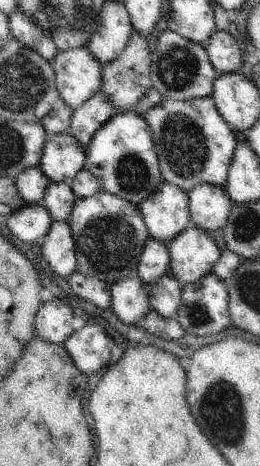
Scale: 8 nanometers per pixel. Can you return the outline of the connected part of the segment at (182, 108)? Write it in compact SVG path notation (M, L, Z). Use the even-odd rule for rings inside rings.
M212 95L189 102L169 100L163 96L161 102L143 116L149 124L164 182L175 184L187 193L199 184L226 185L239 141L235 128L219 114Z

